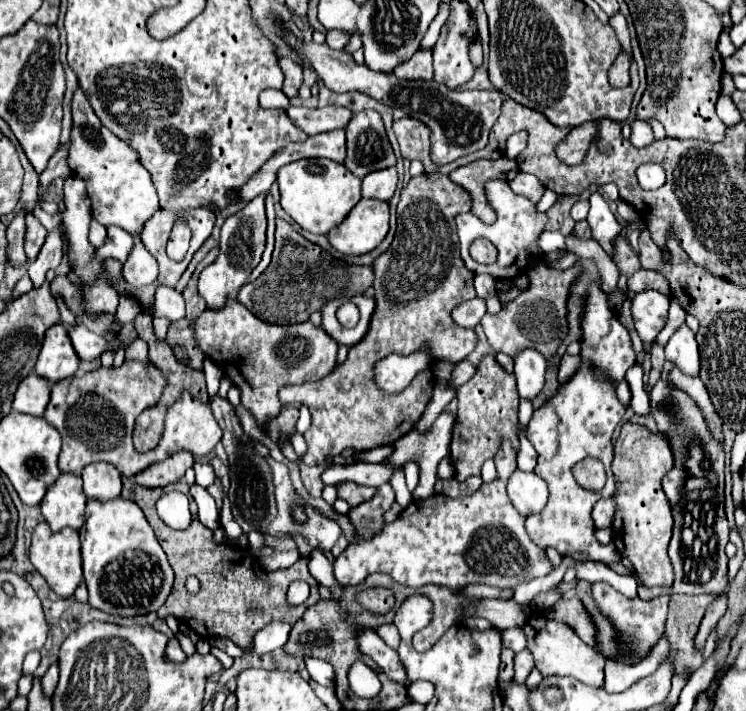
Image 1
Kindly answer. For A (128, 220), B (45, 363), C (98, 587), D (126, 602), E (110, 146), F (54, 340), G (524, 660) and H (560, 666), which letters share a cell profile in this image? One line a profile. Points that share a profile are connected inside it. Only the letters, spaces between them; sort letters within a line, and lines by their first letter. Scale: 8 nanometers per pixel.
A E
B F
C D
G
H

